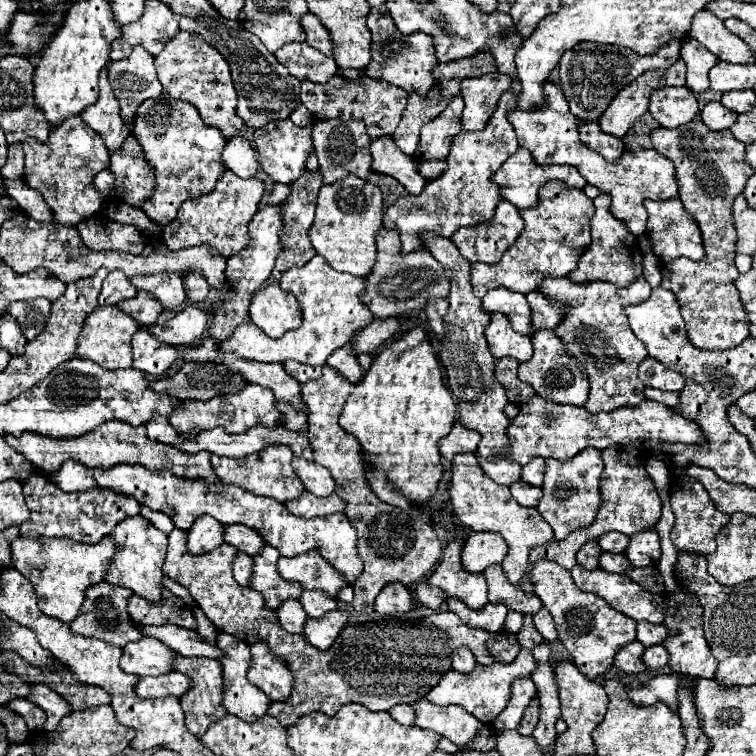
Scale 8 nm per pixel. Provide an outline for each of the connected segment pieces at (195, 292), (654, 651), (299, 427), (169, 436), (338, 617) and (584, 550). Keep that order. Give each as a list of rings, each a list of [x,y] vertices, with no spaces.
[[[188,275],[184,279],[184,289],[186,289],[186,297],[192,303],[204,301],[208,295],[208,283],[204,283],[204,279],[200,279],[200,275]]]
[[[652,645],[652,647],[646,647],[642,659],[644,659],[644,663],[646,663],[648,669],[656,671],[656,669],[660,669],[660,667],[664,667],[668,663],[670,653],[662,645]]]
[[[278,401],[278,409],[284,415],[284,425],[288,429],[292,429],[292,431],[306,431],[308,429],[306,413],[300,413],[300,411],[288,407],[288,403],[280,403],[280,401]]]
[[[156,415],[156,419],[150,419],[150,423],[146,425],[148,437],[160,443],[180,443],[180,435],[176,435],[176,429],[168,423],[168,419],[160,419],[160,415]]]
[[[346,609],[330,611],[322,619],[310,619],[302,635],[306,637],[308,643],[324,651],[334,643],[334,637],[338,637],[338,633],[350,623],[350,617],[352,613]]]
[[[592,539],[592,541],[588,541],[588,543],[584,543],[584,545],[580,547],[580,551],[578,551],[578,555],[576,555],[576,561],[578,561],[582,567],[586,567],[586,569],[596,569],[600,555],[602,555],[602,549],[600,549],[598,541]]]

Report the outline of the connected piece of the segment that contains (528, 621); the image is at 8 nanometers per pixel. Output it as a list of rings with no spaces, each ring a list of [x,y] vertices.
[[[524,615],[524,627],[522,627],[520,633],[518,633],[518,643],[520,643],[522,647],[534,649],[536,643],[540,643],[540,639],[542,639],[542,635],[532,627],[532,615],[530,615],[530,617]]]

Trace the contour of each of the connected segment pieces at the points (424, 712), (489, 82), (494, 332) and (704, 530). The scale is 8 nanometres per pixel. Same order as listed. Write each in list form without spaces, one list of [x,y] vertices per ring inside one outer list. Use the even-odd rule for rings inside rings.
[[[426,699],[414,703],[416,709],[416,727],[432,729],[438,735],[450,739],[454,745],[468,745],[478,737],[478,731],[484,729],[480,719],[474,719],[464,707],[456,705],[434,705]]]
[[[486,73],[462,81],[462,99],[466,103],[462,113],[462,129],[478,131],[492,117],[500,95],[510,89],[512,77],[506,73]]]
[[[494,313],[490,317],[490,325],[486,327],[486,341],[496,359],[514,357],[518,361],[528,361],[532,357],[530,337],[516,333],[504,313]]]
[[[680,477],[672,483],[670,489],[670,503],[676,515],[674,527],[670,531],[670,539],[678,551],[696,553],[696,555],[710,555],[716,551],[716,535],[730,523],[730,515],[722,513],[714,507],[708,491],[690,477]]]

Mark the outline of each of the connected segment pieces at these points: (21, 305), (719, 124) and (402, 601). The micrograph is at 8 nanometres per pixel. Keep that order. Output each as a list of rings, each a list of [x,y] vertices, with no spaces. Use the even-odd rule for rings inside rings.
[[[32,299],[32,301],[16,301],[8,307],[8,313],[16,317],[20,323],[24,337],[32,341],[40,331],[44,331],[50,317],[50,301],[48,299]]]
[[[710,101],[702,107],[700,111],[702,115],[702,121],[706,123],[706,127],[710,127],[712,131],[724,131],[724,129],[730,129],[734,123],[736,123],[736,113],[734,111],[728,111],[722,103],[718,101]]]
[[[388,583],[384,591],[376,597],[374,609],[378,613],[394,613],[394,611],[410,611],[412,609],[412,595],[406,585],[402,583]]]

